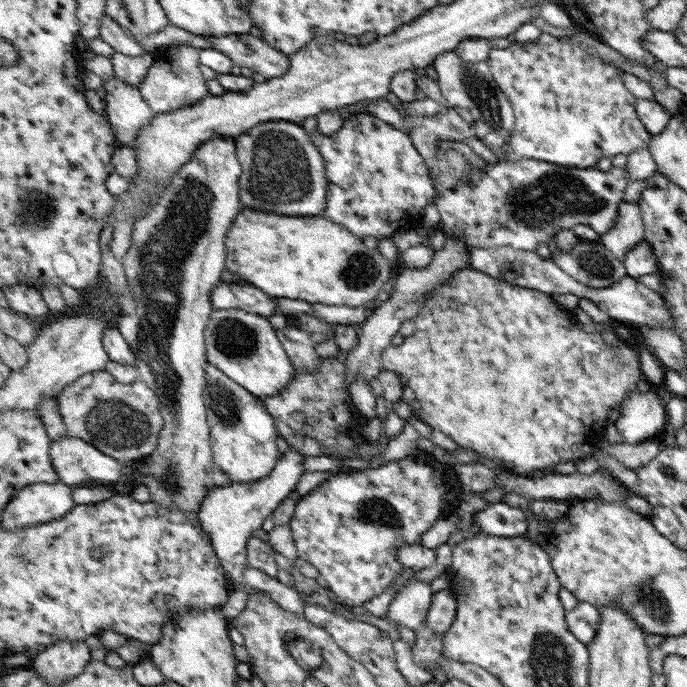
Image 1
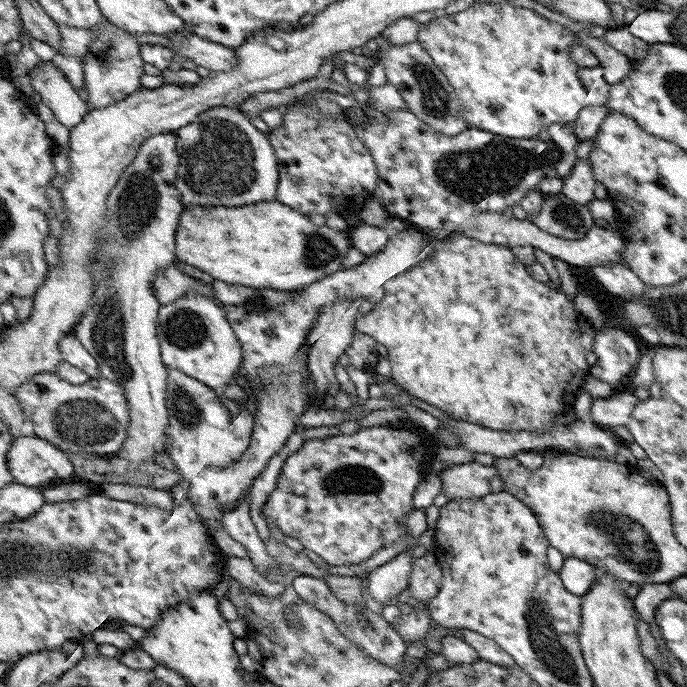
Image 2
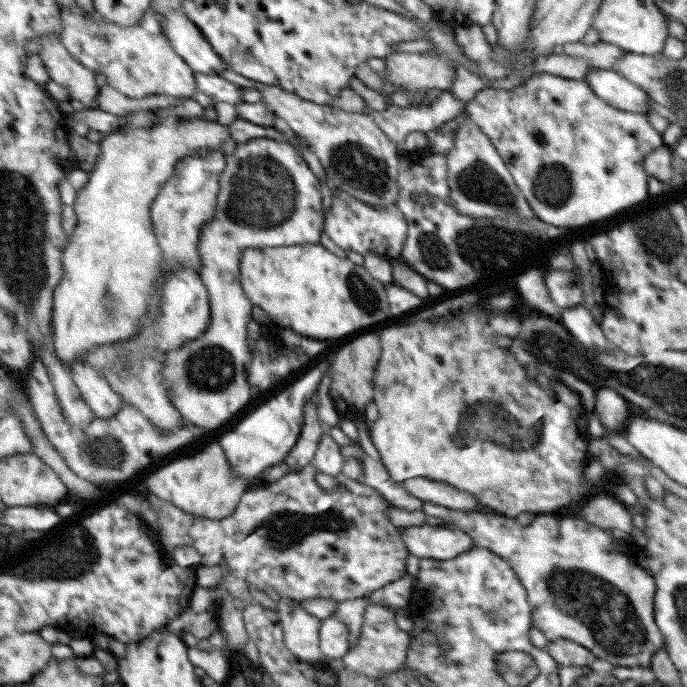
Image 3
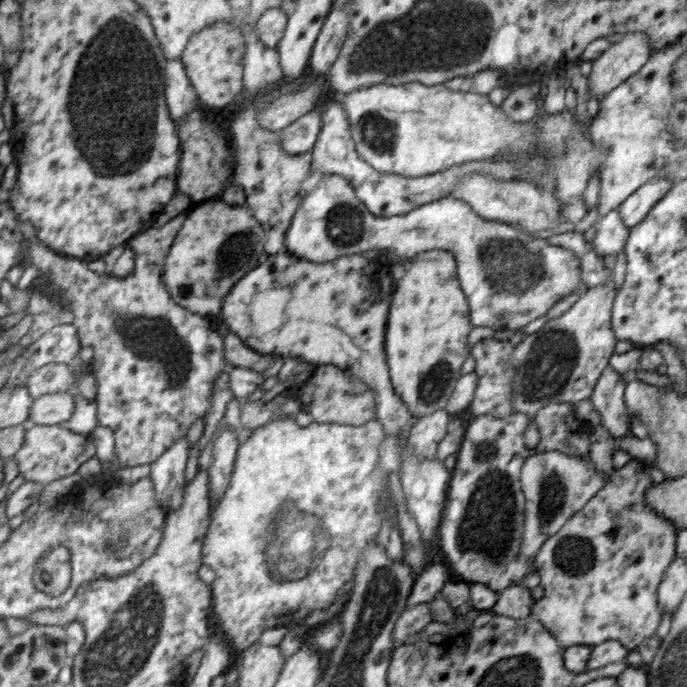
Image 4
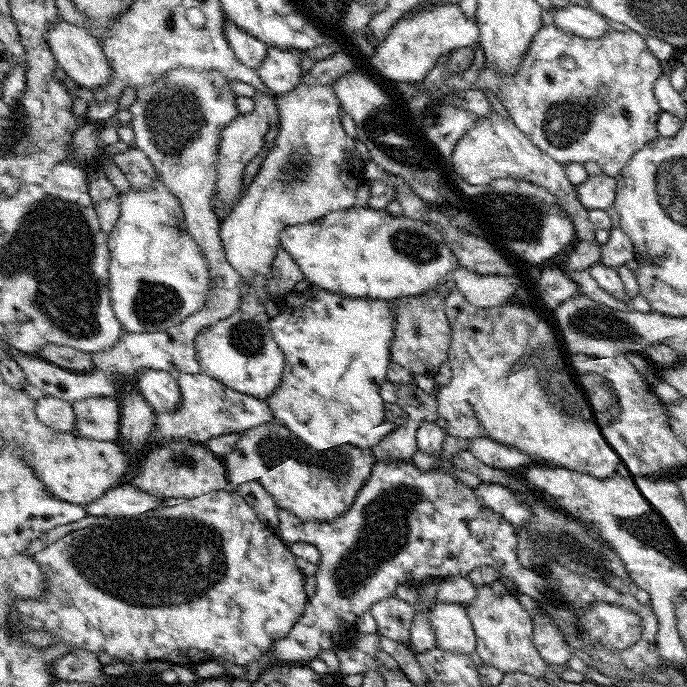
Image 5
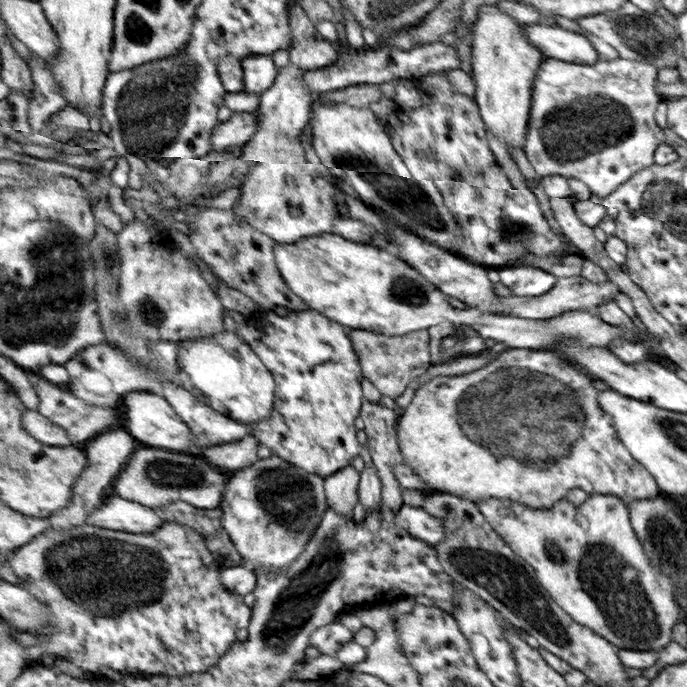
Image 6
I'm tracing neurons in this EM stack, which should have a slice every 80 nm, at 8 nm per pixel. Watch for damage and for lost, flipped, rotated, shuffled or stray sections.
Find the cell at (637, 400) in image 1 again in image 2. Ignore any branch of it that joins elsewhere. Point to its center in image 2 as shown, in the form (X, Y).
(616, 353)

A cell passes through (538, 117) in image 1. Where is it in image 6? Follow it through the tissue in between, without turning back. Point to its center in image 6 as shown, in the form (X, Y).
(593, 124)

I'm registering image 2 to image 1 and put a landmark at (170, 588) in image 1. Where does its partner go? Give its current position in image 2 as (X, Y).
(156, 568)

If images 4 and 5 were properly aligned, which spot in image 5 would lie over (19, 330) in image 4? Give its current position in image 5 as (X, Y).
(375, 657)

